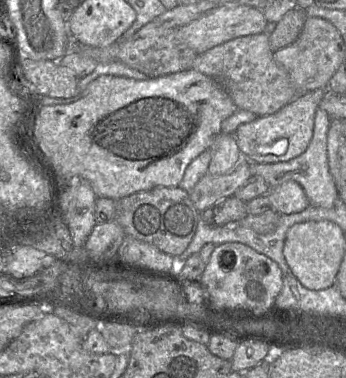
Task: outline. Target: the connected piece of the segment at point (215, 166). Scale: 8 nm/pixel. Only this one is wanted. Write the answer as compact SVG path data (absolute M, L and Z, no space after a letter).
M220 134L208 150L212 158L207 173L211 175L226 174L243 157L234 134Z

